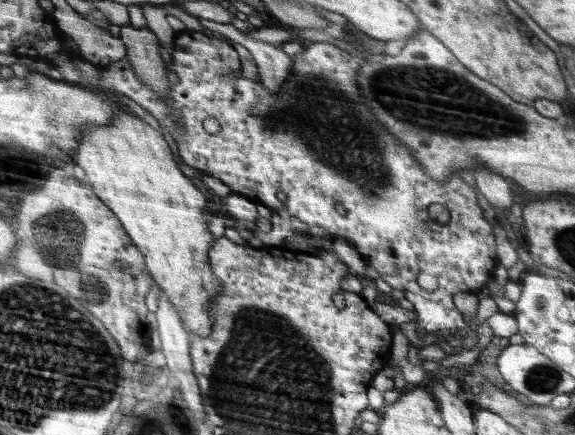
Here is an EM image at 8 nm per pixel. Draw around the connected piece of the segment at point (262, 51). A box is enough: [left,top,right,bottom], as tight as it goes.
[200,18,293,94]

